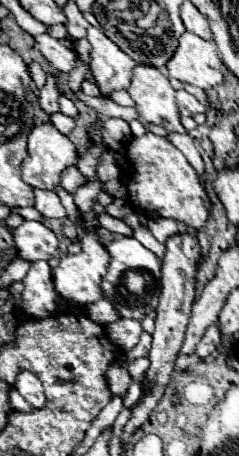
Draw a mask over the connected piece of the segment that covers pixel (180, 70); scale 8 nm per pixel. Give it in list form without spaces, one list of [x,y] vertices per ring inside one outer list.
[[[191,32],[179,38],[179,46],[167,62],[167,72],[171,78],[183,84],[193,84],[209,90],[223,82],[223,62],[217,56],[217,46]]]

